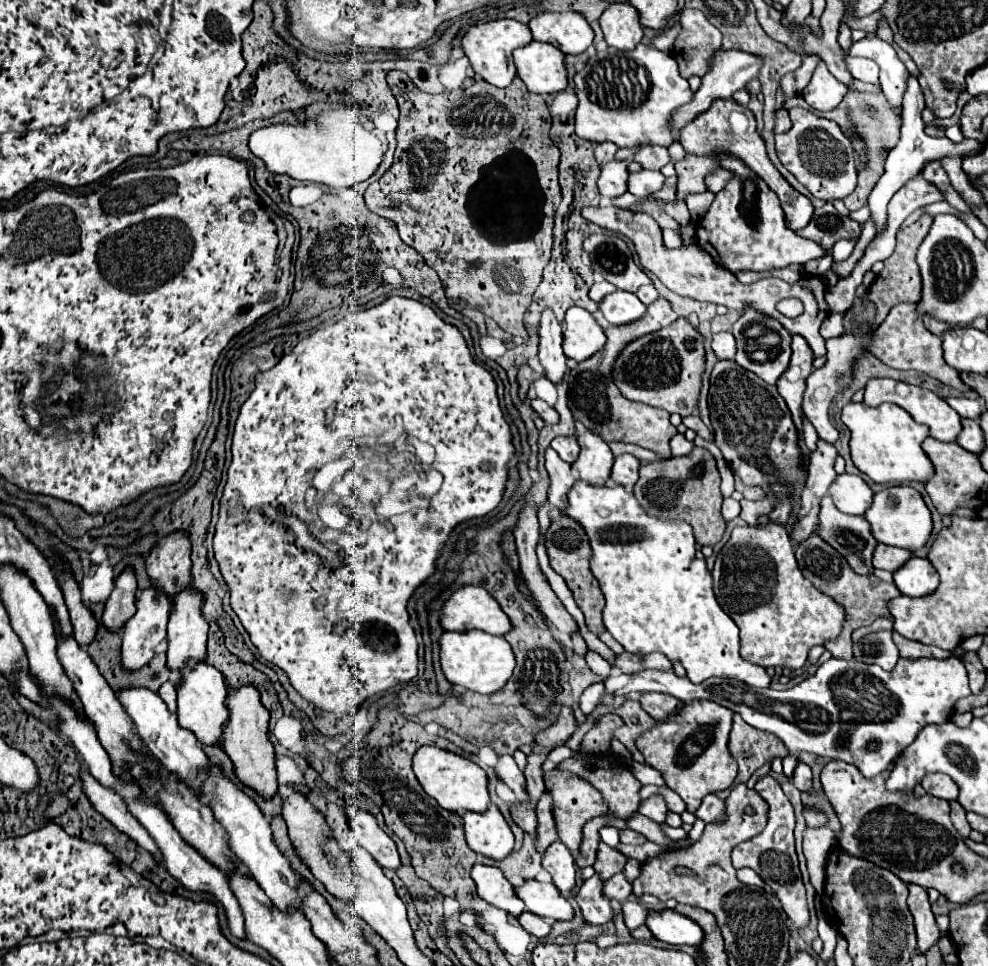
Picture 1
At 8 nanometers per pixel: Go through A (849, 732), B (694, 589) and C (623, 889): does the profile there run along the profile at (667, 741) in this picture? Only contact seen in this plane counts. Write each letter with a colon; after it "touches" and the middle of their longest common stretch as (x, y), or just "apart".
A: touches (711, 701)
B: apart
C: apart

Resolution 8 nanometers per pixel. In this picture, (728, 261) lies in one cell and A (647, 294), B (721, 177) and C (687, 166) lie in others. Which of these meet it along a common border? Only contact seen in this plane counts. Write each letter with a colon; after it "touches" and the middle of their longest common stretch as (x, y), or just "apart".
A: apart
B: touches (729, 178)
C: touches (716, 162)

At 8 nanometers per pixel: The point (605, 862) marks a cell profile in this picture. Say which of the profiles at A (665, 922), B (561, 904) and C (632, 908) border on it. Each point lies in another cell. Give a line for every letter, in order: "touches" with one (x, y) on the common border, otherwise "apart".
A: apart
B: apart
C: apart

